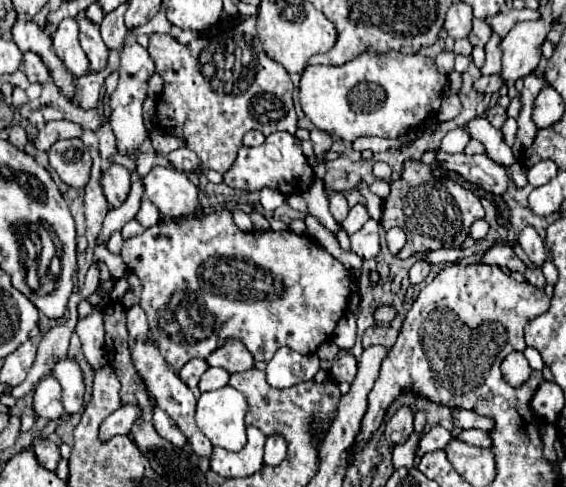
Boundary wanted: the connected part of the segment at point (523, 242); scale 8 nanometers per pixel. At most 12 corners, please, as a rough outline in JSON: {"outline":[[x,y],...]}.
{"outline":[[526,226],[518,244],[534,266],[546,260],[546,248],[534,226]]}

